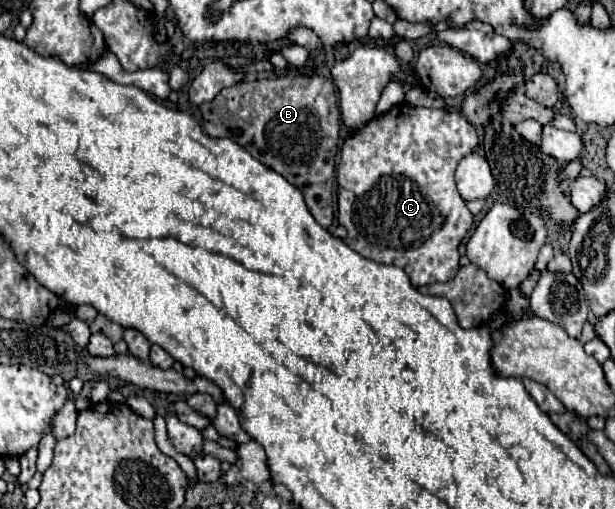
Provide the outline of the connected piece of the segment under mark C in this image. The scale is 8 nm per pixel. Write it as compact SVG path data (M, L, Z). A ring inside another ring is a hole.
M400 103L386 115L372 119L368 125L350 135L340 153L336 169L338 179L338 223L348 231L346 245L362 257L396 265L404 269L412 287L446 283L460 269L458 245L472 227L474 215L460 197L454 171L458 161L472 153L478 145L478 135L462 113L446 113L442 109L410 107Z

